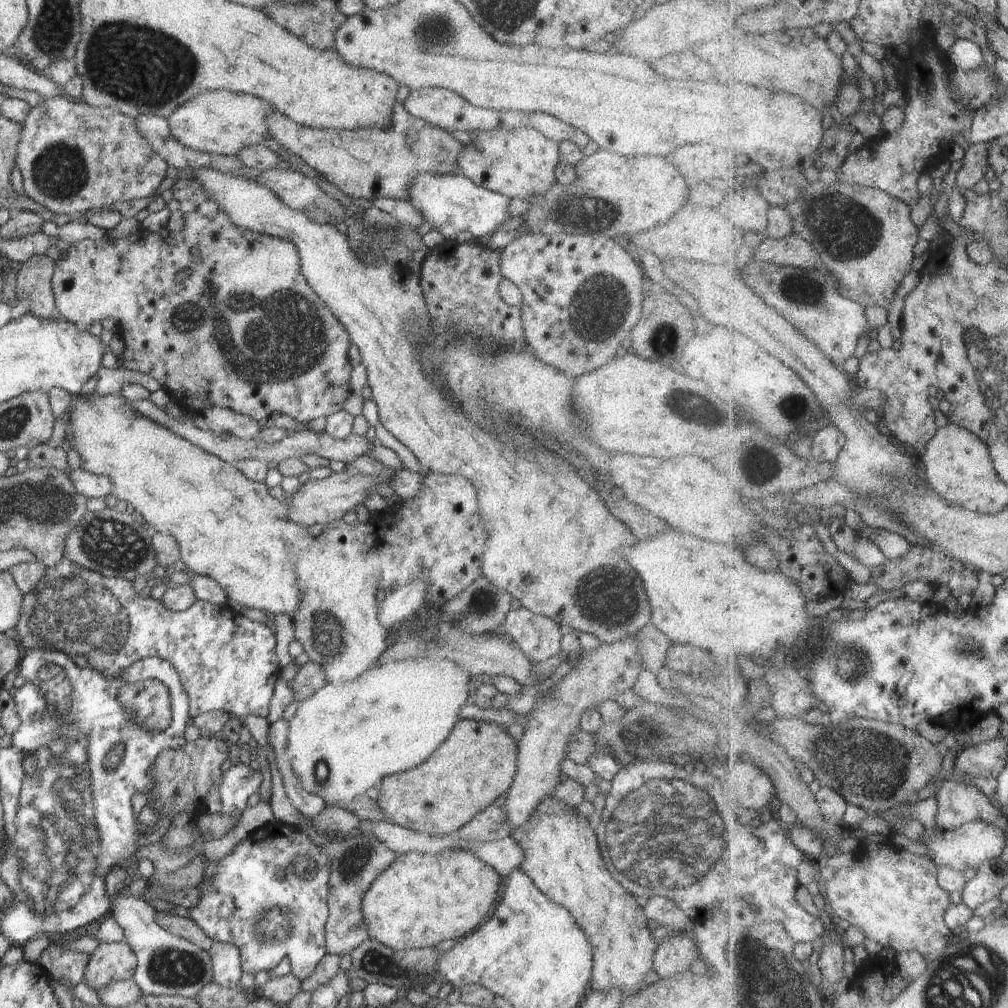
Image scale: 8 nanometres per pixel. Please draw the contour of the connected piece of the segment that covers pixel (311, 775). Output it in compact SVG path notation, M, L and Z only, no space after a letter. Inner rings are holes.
M400 660L400 662L392 662L390 664L372 664L368 670L364 670L356 680L352 682L342 682L342 684L332 684L326 678L326 686L320 688L314 696L308 697L298 708L296 714L289 722L287 749L289 750L289 759L292 763L293 771L297 779L301 780L301 787L305 791L317 794L323 798L324 802L328 801L326 806L333 806L334 803L347 803L360 795L366 795L366 790L380 784L381 780L388 775L404 772L412 767L418 766L424 762L439 746L444 742L454 725L459 721L460 708L468 702L468 687L470 680L464 674L464 670L460 666L456 666L454 662L448 660L438 660L438 662L430 662L430 660Z

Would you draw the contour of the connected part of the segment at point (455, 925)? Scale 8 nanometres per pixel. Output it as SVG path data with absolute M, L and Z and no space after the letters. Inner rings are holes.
M448 849L436 854L416 851L397 853L393 863L377 876L361 900L369 936L392 951L423 949L437 946L443 940L461 939L473 933L487 919L486 914L496 902L498 886L503 884L504 879L466 849Z

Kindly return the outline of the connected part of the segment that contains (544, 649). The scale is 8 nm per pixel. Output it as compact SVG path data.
M520 607L507 612L501 631L510 634L528 660L539 663L555 654L563 655L559 626L548 617Z

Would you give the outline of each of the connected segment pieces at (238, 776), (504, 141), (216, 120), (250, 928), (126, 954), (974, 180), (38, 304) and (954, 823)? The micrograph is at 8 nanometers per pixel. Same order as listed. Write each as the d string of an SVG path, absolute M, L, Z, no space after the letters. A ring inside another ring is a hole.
M240 762L232 765L229 770L223 773L223 779L221 780L221 785L219 786L220 800L222 801L222 812L236 818L237 826L235 828L238 828L240 826L238 822L243 815L242 812L244 812L246 806L248 806L248 798L250 798L250 796L252 796L254 792L259 792L258 790L260 788L261 782L262 773L260 771L252 770L248 765Z
M532 127L476 131L473 140L465 144L457 156L458 170L478 186L506 195L528 200L556 183L555 168L559 163L559 146Z
M224 89L211 90L181 104L167 116L167 121L172 136L184 146L210 154L237 156L243 148L262 145L263 140L270 137L265 124L267 116L271 115L270 110L270 104L254 96Z
M272 821L270 824L264 825L259 829L256 829L254 832L247 832L241 836L234 848L224 856L222 860L214 863L212 868L208 870L206 878L210 878L211 887L207 891L201 890L200 897L195 906L192 906L189 909L186 909L188 913L187 916L184 916L190 919L199 929L202 929L212 940L213 942L228 943L234 945L239 950L241 967L243 972L248 972L248 974L256 975L257 972L272 972L276 965L280 964L284 958L290 960L291 973L297 978L303 981L307 979L316 965L322 960L322 957L328 953L326 950L326 941L325 941L325 926L329 917L329 908L327 905L327 896L328 896L328 881L329 881L329 872L330 868L330 859L314 844L308 839L308 837L296 826L296 825L285 825L279 821ZM298 855L308 855L313 858L313 861L317 864L317 873L314 878L305 879L299 877L291 868L292 859ZM278 868L283 868L286 872L284 879L279 879Z
M126 941L115 943L100 943L89 954L86 970L84 971L84 982L94 991L102 987L103 989L108 983L112 981L123 981L131 979L137 967L137 958L132 949L128 946Z
M978 144L966 150L962 160L963 167L957 173L957 185L962 189L976 188L980 180L984 180L991 162L989 157L989 144Z
M47 255L33 256L23 262L17 277L18 302L41 319L64 320L55 305L51 287L55 261Z
M951 772L939 782L936 798L939 802L936 820L942 828L957 829L977 820L987 821L990 825L999 827L1000 820L1006 818L996 805L990 803L990 798L980 788L953 780Z

